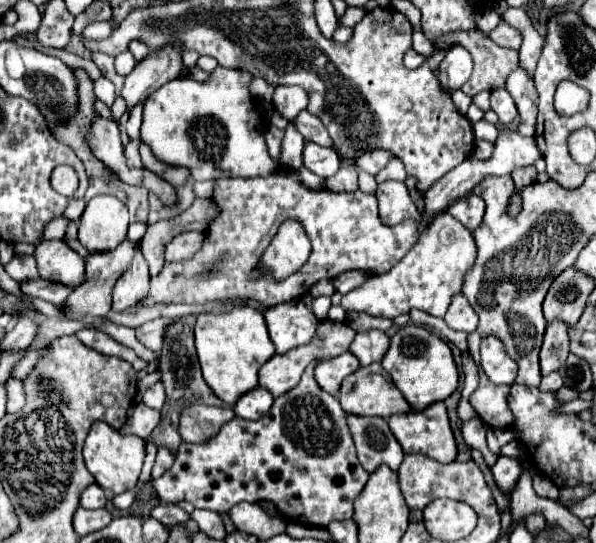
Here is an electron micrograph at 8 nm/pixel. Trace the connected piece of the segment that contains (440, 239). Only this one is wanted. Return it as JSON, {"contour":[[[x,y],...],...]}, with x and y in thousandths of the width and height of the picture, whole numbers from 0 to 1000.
{"contour":[[[742,390],[725,405],[721,420],[708,427],[708,442],[701,442],[701,449],[678,471],[671,486],[664,486],[654,501],[644,501],[641,508],[621,508],[614,523],[577,541],[570,564],[587,575],[614,575],[621,582],[641,586],[664,586],[671,578],[685,578],[691,567],[705,567],[725,582],[745,582],[758,556],[758,545],[772,538],[779,505],[782,497],[789,497],[789,486],[795,486],[795,471],[799,449],[792,427],[768,405],[762,405],[762,398]]]}

